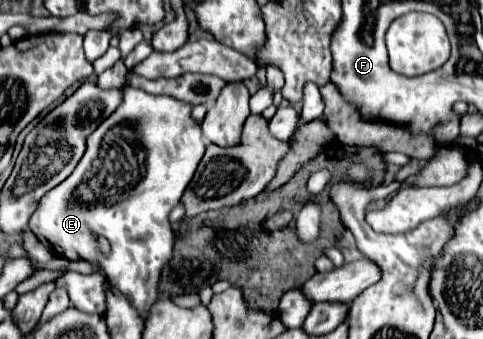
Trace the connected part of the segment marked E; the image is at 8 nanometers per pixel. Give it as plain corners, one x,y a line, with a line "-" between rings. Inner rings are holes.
124,86
124,100
122,104
116,108
114,114
110,114
94,132
92,136
88,138
88,148
84,152
84,156
80,158
78,166
74,168
74,172
62,182
58,184
58,188
52,188
52,192
46,192
42,198
40,198
40,204
36,208
36,212
32,214
30,218
30,230
42,240
42,244
50,250
50,254
58,256
58,258
68,258
68,260
90,260
90,262
100,262
100,266
104,268
106,272
106,278
114,284
114,288
120,292
120,294
126,294
128,300
132,300
132,306
136,306
136,312
140,312
142,320
148,318
148,308
152,308
152,304
158,300
160,292
158,292
158,282
160,282
160,272
164,270
164,264
168,264
168,260
172,260
172,244
176,242
176,234
170,226
170,212
172,208
180,202
184,190
186,190
186,184
192,180
196,168
198,168
198,162
202,160
204,152
206,152
206,144
202,140
202,132
200,132
200,126
194,122
194,118
190,116
190,110
192,106
190,104
184,104
180,100
172,100
170,96
152,96
144,90
138,90
138,88
132,88
132,86
-
124,166
126,168
138,168
140,172
134,172
136,176
128,176
124,174
-
104,236
108,242
110,242
110,252
104,254
100,252
100,244
98,244
98,238

